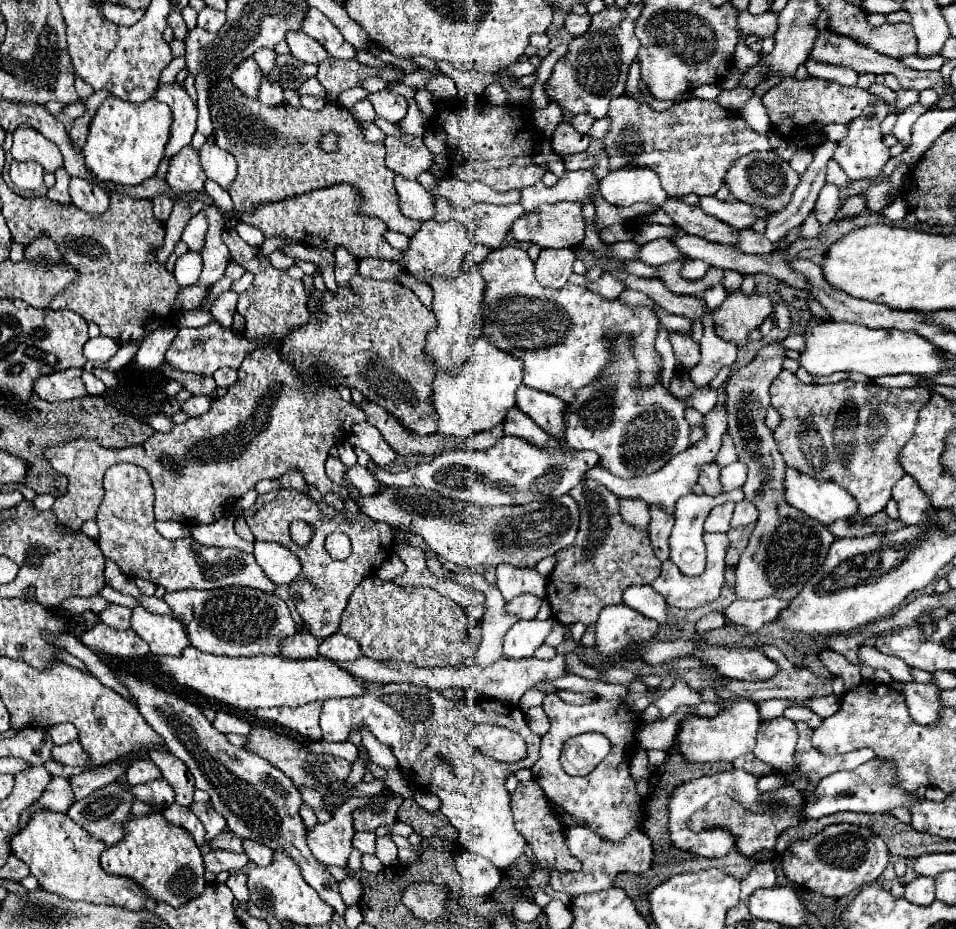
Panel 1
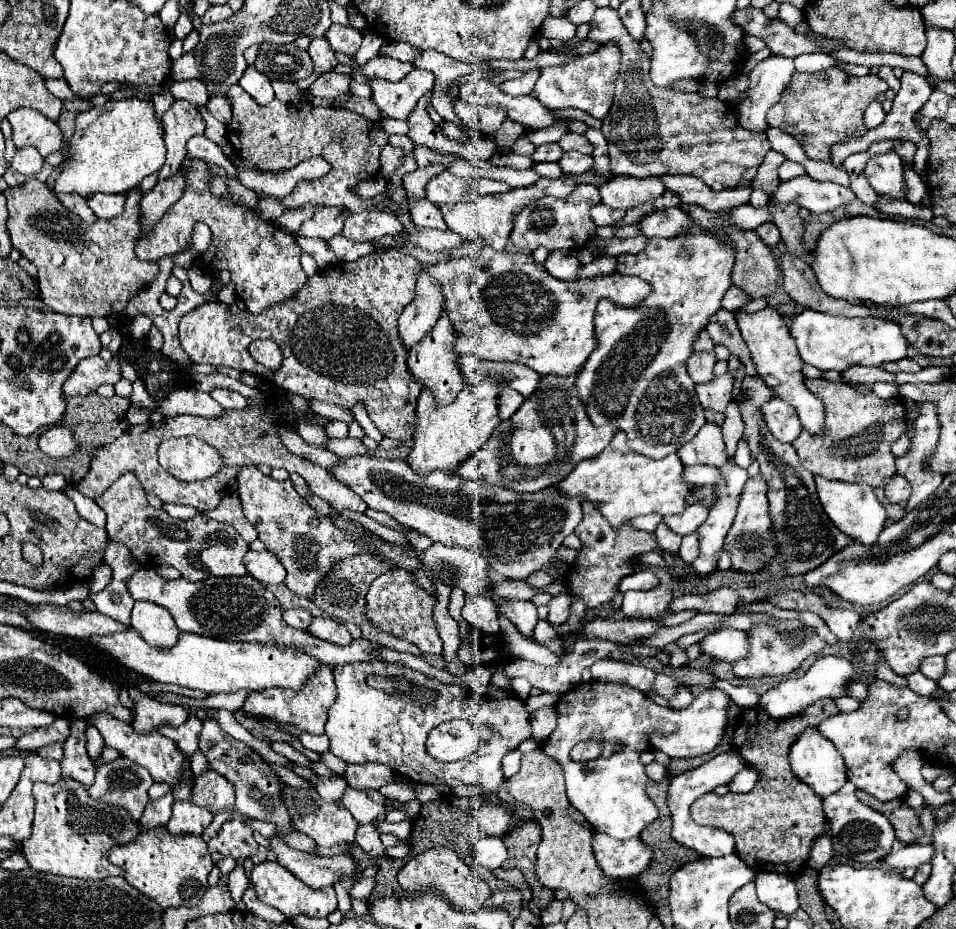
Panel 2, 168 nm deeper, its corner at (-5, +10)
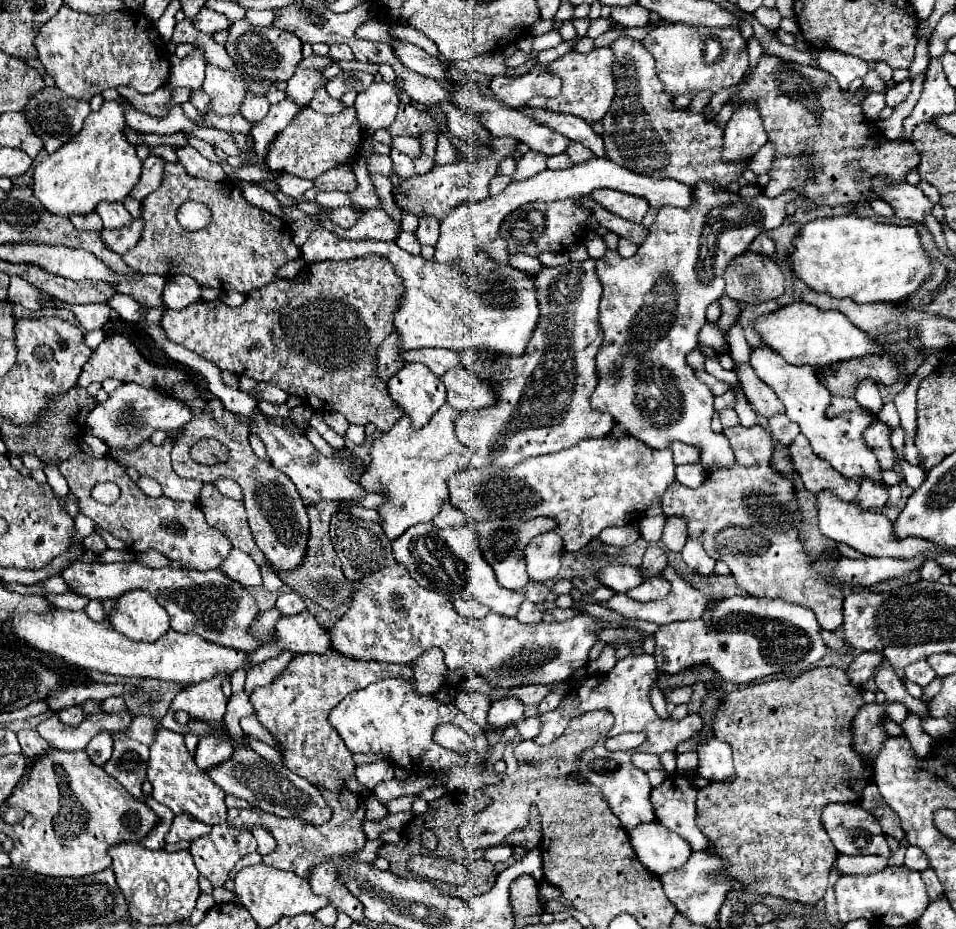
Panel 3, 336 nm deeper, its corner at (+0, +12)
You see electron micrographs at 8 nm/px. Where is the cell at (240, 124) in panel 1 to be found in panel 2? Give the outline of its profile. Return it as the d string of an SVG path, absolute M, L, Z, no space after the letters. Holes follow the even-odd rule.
M238 84L228 90L228 96L234 104L234 114L226 124L226 138L240 158L246 158L260 170L290 170L312 156L322 156L328 160L328 164L332 164L332 172L328 176L322 180L302 182L292 196L282 198L280 202L284 206L298 208L304 204L322 204L348 206L352 212L394 212L386 202L374 204L372 200L362 200L352 192L360 180L366 180L380 170L380 152L388 144L388 136L376 122L368 122L366 118L360 118L348 110L316 108L310 102L302 110L296 110L292 104L284 104L280 100L260 106Z

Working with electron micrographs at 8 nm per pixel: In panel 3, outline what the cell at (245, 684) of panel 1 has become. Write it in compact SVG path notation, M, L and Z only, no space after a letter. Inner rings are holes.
M53 608L47 614L25 614L25 616L13 616L13 632L17 638L25 640L27 644L35 646L41 652L61 656L63 660L77 664L79 668L97 670L105 674L115 676L127 676L127 678L155 678L155 680L167 680L167 682L179 682L179 684L197 684L211 680L219 674L233 676L237 670L249 666L249 654L235 650L235 648L223 648L219 644L213 644L197 634L181 634L175 630L169 630L163 634L157 642L135 642L115 630L115 626L109 620L93 622L87 618L85 612L71 612Z

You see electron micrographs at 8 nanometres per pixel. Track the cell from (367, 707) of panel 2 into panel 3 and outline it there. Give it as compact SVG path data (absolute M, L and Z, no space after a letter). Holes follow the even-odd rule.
M387 678L387 680L379 680L375 684L369 684L363 690L355 690L349 696L345 696L329 714L329 724L337 730L337 734L341 736L341 740L345 742L347 750L353 754L381 754L387 756L391 762L395 762L395 766L403 768L405 772L411 774L437 774L441 772L441 768L453 768L453 766L463 766L465 762L471 762L475 766L485 764L489 760L489 750L485 746L485 736L477 734L473 736L473 750L469 752L451 752L445 750L441 746L437 746L433 742L433 730L435 730L435 718L447 718L447 722L451 724L463 724L463 728L479 728L471 718L467 718L453 702L445 704L439 702L437 698L433 698L433 694L419 694L415 688L415 680L409 678Z

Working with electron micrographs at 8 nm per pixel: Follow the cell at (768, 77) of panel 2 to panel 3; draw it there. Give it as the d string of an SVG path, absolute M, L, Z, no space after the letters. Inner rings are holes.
M743 102L725 126L725 160L735 162L751 158L765 142L767 134L763 130L763 120L757 104Z

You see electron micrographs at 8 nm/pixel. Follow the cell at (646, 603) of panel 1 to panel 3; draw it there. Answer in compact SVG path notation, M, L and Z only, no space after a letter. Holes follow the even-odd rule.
M609 564L601 570L601 582L615 592L625 592L643 584L643 572L635 566L623 564Z

